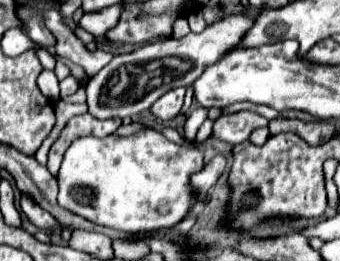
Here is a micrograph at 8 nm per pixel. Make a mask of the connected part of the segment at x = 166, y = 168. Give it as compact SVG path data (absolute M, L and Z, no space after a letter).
M152 129L130 137L80 137L68 147L58 171L58 203L90 223L130 235L172 227L188 215L194 203L190 175L202 167L200 149L176 145Z

